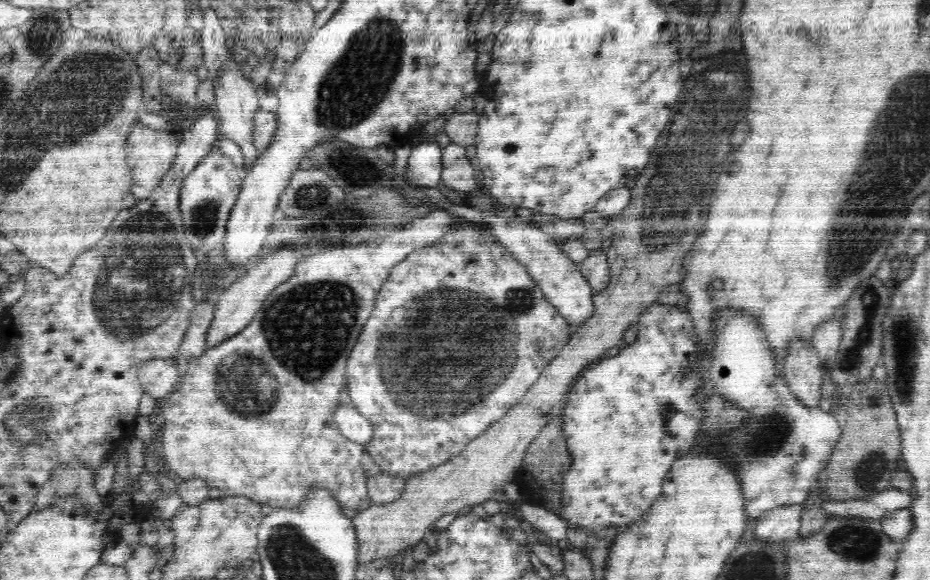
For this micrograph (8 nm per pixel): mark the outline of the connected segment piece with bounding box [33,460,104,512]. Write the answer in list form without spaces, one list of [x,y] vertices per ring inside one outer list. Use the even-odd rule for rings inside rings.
[[[74,460],[54,470],[50,480],[38,492],[33,512],[46,510],[48,506],[55,504],[58,498],[66,496],[75,496],[77,502],[90,512],[102,510],[104,498],[95,490],[93,470],[83,466],[81,462],[82,460]]]

